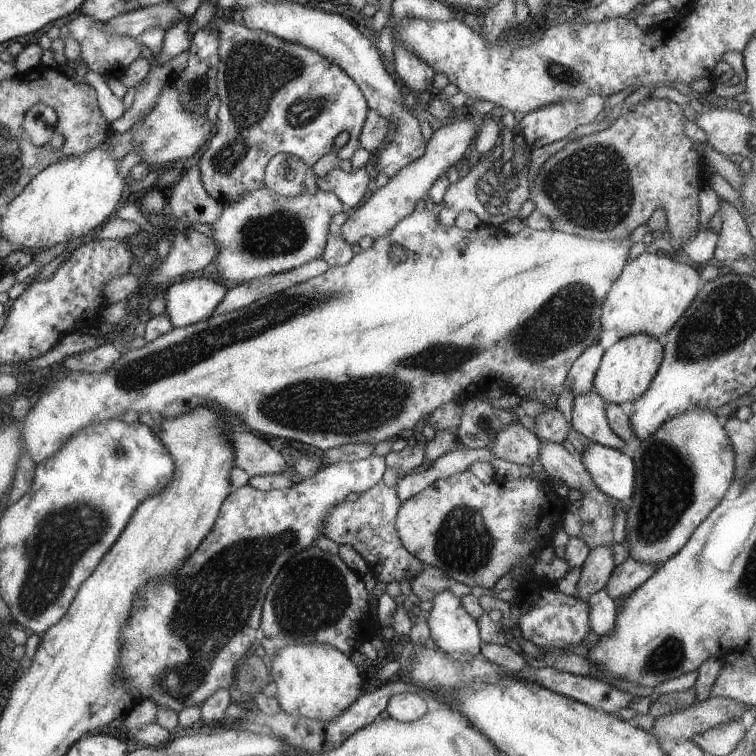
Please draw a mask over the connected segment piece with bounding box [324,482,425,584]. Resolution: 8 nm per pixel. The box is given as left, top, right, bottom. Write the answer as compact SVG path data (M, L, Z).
M383 482L360 493L356 501L346 501L337 505L327 517L325 536L338 545L348 545L356 550L370 567L376 580L390 584L412 580L420 575L425 565L412 556L400 540L396 532L395 520L401 502L396 495L396 485L388 488Z

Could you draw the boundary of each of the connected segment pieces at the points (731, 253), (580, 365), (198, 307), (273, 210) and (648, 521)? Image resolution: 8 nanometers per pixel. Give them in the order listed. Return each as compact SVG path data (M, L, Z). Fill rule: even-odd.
M721 199L718 213L723 214L714 257L717 262L730 264L755 254L755 244L747 222L733 204Z
M599 342L595 343L591 347L588 347L571 367L565 388L568 392L572 392L575 398L590 391L593 392L593 380L604 351Z
M211 278L180 280L165 290L165 312L174 327L193 325L212 316L227 294L226 287Z
M264 184L244 197L224 204L222 214L212 224L214 228L212 238L219 246L215 263L218 265L220 276L236 284L247 283L263 276L301 267L311 260L324 256L330 220L337 213L342 213L342 201L334 193L322 189L310 193L305 189L300 196L287 198L276 194Z
M703 406L667 420L652 436L642 438L633 445L630 456L635 461L635 494L628 502L626 538L622 544L628 550L630 559L658 568L683 550L700 524L719 506L730 484L733 484L734 462L737 462L734 460L734 451L723 420L718 420L714 411Z

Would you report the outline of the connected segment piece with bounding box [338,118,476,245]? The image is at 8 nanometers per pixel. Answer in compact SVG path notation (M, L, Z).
M471 119L454 120L454 122L436 125L433 136L428 142L427 151L407 167L399 170L385 186L369 195L360 208L350 211L344 224L338 227L340 234L348 244L354 245L364 236L374 239L386 236L403 218L415 211L420 200L428 200L435 182L446 173L446 168L452 167L459 160L469 155L469 146L476 138L476 124Z

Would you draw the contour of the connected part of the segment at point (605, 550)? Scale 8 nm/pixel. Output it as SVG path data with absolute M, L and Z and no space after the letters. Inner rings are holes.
M613 543L610 545L596 547L591 549L590 555L585 560L577 572L578 580L576 582L575 597L581 601L588 600L588 597L599 590L605 588L612 571L616 564L612 550Z

